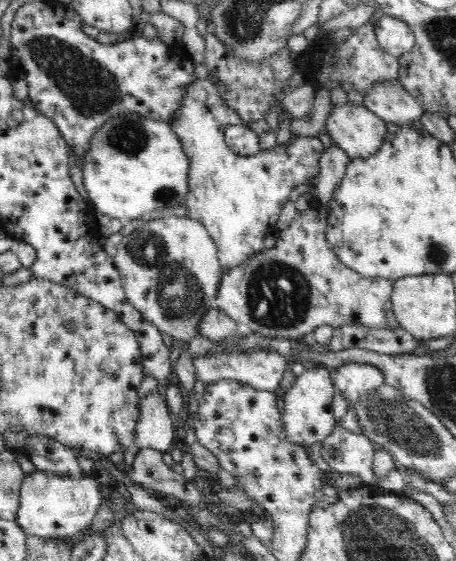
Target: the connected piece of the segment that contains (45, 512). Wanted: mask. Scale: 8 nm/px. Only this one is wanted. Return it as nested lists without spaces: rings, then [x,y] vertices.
[[[36,470],[24,478],[16,521],[31,534],[43,538],[75,539],[90,528],[106,492],[99,489],[93,475],[68,477],[51,471]]]

